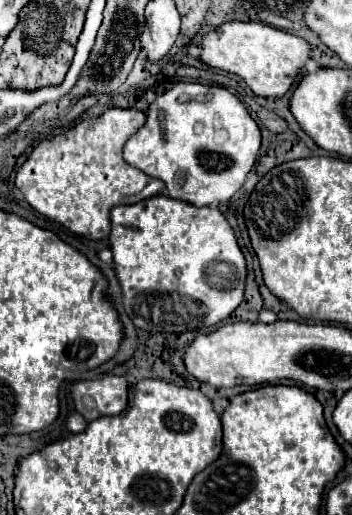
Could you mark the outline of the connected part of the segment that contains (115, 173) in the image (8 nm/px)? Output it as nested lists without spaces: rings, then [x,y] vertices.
[[[108,109],[104,115],[92,121],[82,121],[68,133],[56,135],[52,141],[44,139],[32,155],[26,159],[26,163],[16,173],[16,187],[24,193],[26,201],[42,215],[46,215],[52,221],[62,223],[72,233],[84,235],[88,239],[108,239],[110,231],[110,219],[108,213],[116,205],[134,205],[148,197],[160,195],[164,191],[164,183],[160,179],[152,179],[144,175],[140,169],[130,167],[124,163],[122,149],[124,143],[146,123],[146,113],[138,109]]]

